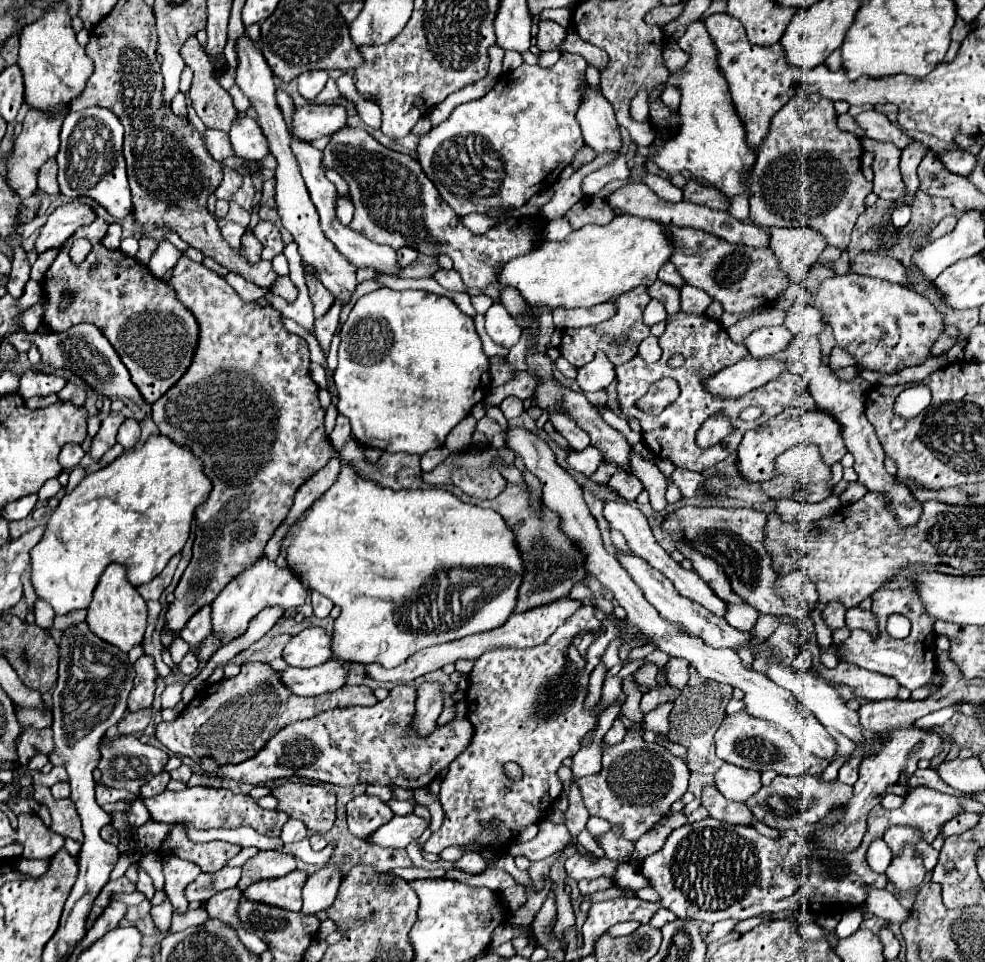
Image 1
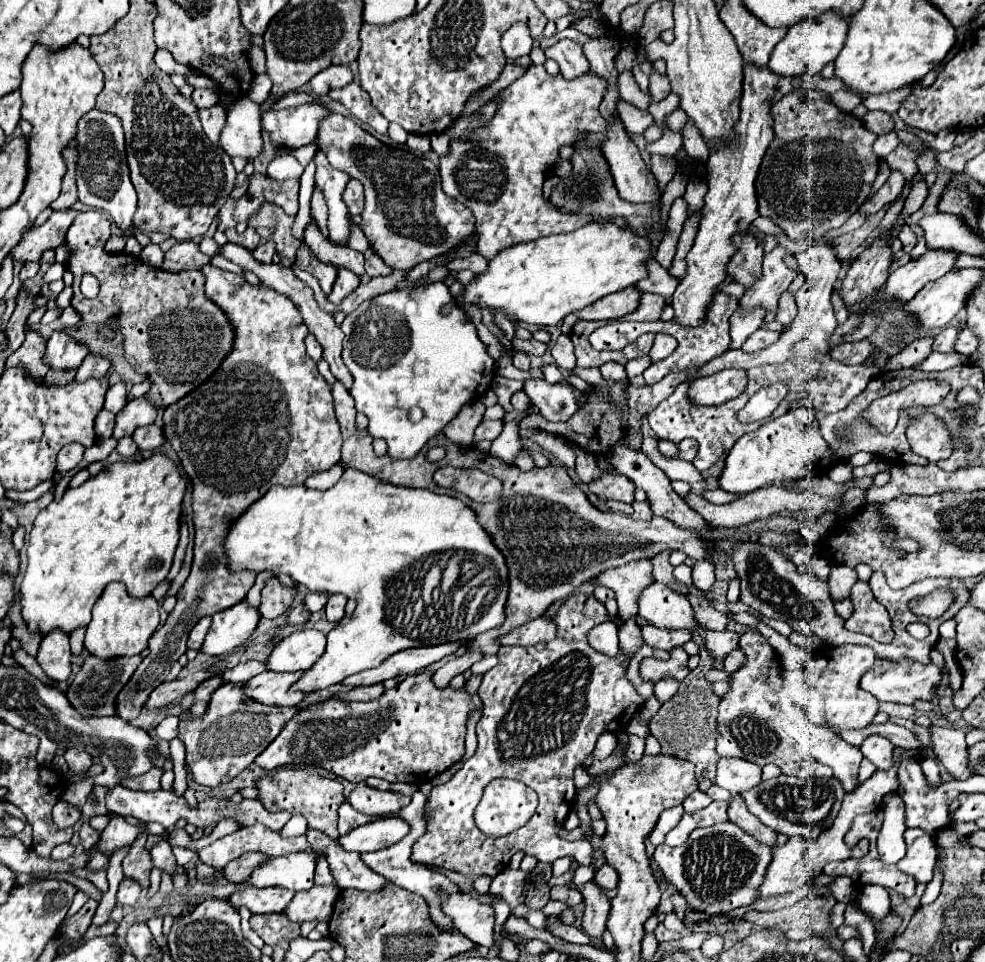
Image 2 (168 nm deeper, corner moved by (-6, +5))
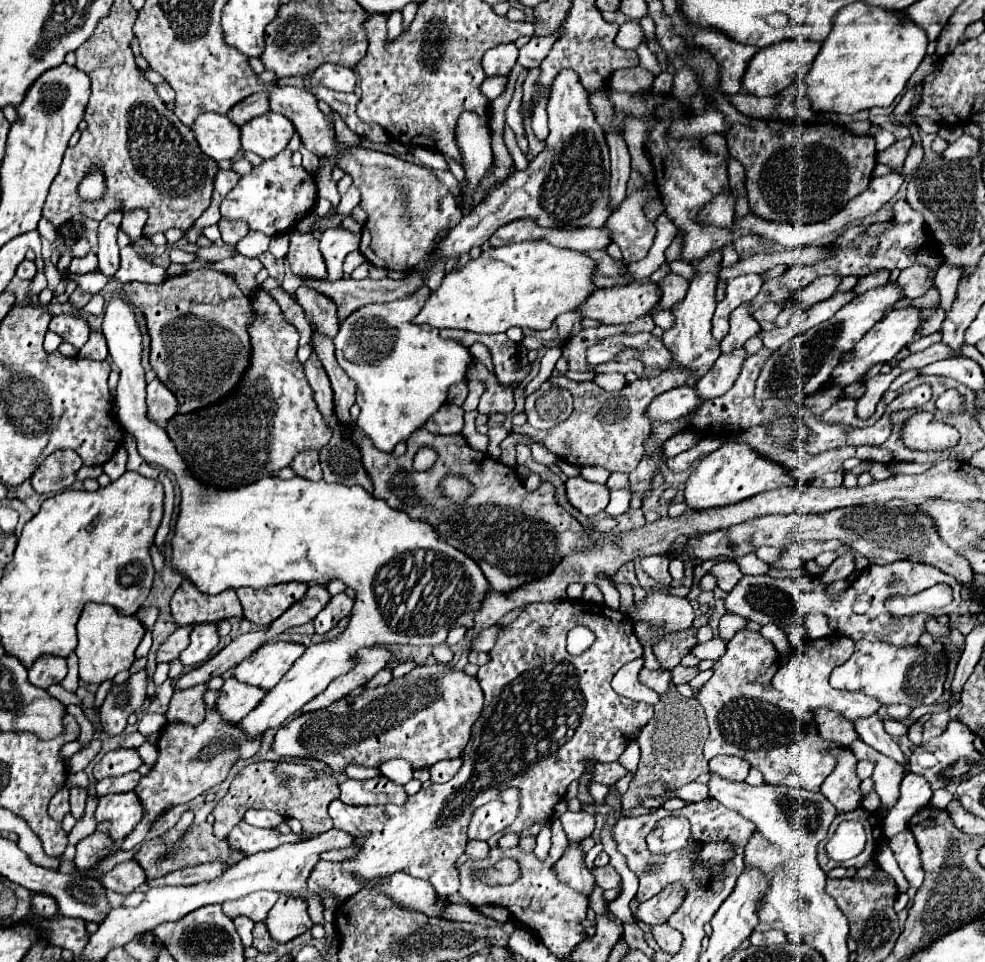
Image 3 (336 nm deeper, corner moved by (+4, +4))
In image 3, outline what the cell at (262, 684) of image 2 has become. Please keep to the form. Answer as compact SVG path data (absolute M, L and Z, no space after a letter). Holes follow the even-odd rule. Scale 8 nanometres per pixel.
M233 678L225 680L219 690L219 698L215 702L215 710L221 714L225 722L237 722L243 718L257 702L265 696L265 690L257 690L253 686L241 686L241 682L233 682Z

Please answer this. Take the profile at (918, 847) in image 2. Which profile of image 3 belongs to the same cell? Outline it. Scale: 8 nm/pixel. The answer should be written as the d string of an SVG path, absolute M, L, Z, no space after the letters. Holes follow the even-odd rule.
M903 830L895 834L889 840L889 848L893 850L893 856L903 870L905 878L913 888L919 888L923 882L923 868L921 868L921 858L919 858L919 848L917 842L911 834L911 830Z

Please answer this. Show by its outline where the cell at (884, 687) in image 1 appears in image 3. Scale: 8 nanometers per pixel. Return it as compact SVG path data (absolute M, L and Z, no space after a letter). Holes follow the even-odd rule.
M859 640L853 656L837 666L831 674L831 686L851 692L863 692L877 698L881 704L907 704L911 708L919 704L937 704L943 696L943 684L947 678L947 656L941 640L931 646L893 646L887 642Z

